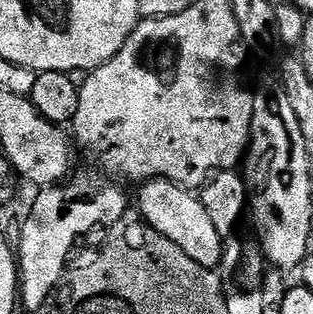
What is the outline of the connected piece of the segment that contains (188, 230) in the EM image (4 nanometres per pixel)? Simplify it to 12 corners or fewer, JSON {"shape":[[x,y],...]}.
{"shape":[[152,178],[140,216],[207,269],[224,238],[188,188]]}

